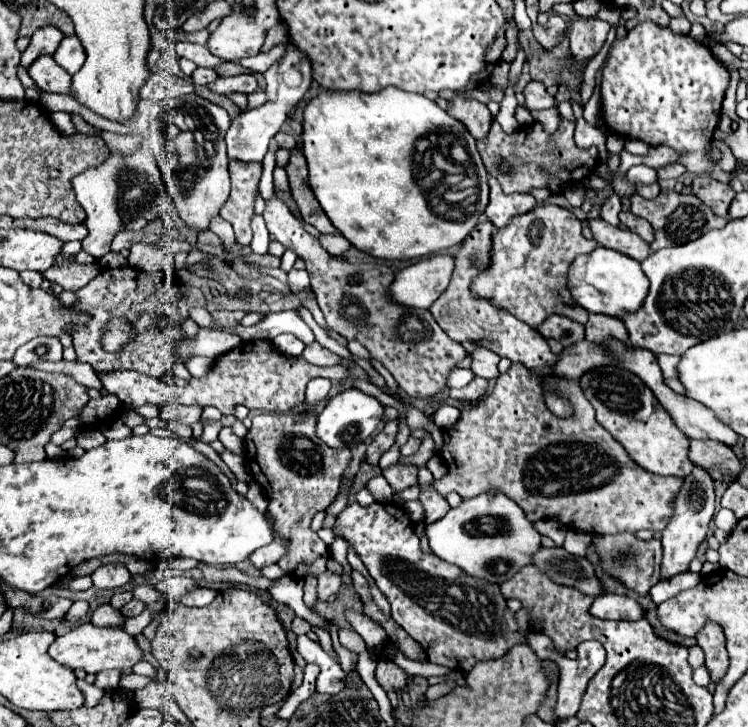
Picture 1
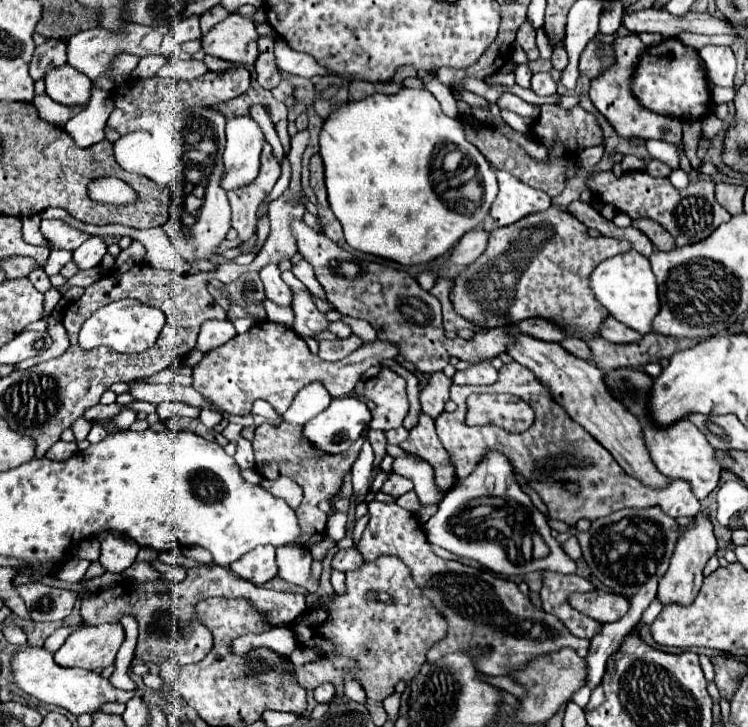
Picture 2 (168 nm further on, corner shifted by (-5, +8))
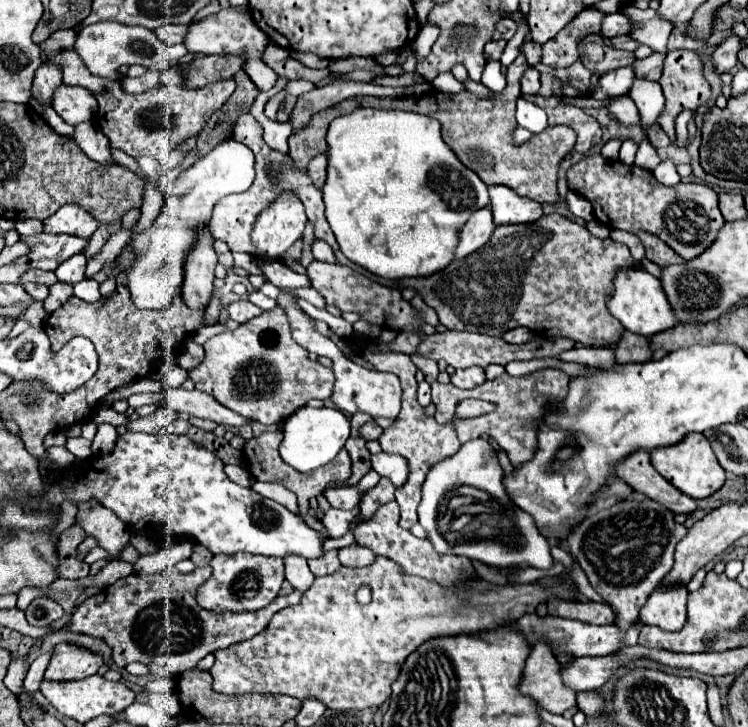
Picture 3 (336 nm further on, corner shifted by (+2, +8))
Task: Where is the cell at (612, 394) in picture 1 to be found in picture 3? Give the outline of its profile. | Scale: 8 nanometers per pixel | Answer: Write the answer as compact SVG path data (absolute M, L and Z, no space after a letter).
M692 432L692 434L684 436L674 446L664 446L664 448L650 450L650 458L652 458L652 466L670 484L674 484L678 490L682 490L684 494L688 494L690 498L696 498L696 500L706 498L712 492L716 492L724 484L724 478L726 478L722 466L716 462L716 456L714 456L710 444L708 444L708 440L698 432Z

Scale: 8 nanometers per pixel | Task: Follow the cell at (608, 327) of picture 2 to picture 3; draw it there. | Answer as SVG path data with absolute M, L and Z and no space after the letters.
M624 330L620 340L614 346L616 362L618 364L632 364L632 362L648 362L652 358L652 352L648 348L648 338L640 334L632 334Z

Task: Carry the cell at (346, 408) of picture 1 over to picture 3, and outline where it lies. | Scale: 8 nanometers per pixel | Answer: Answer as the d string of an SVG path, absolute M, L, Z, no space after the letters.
M298 408L284 424L284 440L280 442L280 456L298 472L312 472L336 458L350 436L350 420L338 408Z

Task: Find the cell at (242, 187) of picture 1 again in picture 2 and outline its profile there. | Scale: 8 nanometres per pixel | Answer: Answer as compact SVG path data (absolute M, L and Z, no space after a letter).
M265 142L261 152L261 170L253 184L243 186L239 190L227 192L229 204L231 204L231 228L237 230L239 240L247 242L255 234L257 226L257 208L263 202L263 198L273 190L275 182L281 176L281 164L273 156L271 144Z

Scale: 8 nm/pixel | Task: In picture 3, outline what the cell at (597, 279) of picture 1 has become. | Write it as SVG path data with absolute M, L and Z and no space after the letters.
M632 266L632 268L618 268L614 278L612 278L612 294L608 294L606 298L606 306L608 312L620 320L620 324L634 332L634 334L642 334L642 336L652 336L660 330L670 328L672 324L676 324L676 318L672 318L672 310L668 306L668 300L664 298L664 290L660 286L660 280L656 276L652 276L650 272L646 272L640 266Z

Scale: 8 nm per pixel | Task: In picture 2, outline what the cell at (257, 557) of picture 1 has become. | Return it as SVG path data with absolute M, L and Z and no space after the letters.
M257 546L255 550L247 552L243 558L231 562L231 570L253 584L265 584L279 574L275 562L275 548L273 546Z

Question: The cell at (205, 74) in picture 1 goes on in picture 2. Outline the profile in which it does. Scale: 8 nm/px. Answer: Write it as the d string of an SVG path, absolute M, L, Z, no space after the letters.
M169 60L159 72L159 78L175 78L175 80L193 80L199 74L205 74L207 66L197 60Z

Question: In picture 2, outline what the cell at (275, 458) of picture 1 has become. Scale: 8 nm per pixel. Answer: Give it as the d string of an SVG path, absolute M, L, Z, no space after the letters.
M281 422L279 426L261 424L255 430L255 438L251 444L253 444L253 452L255 452L257 472L263 478L287 476L293 482L297 482L305 492L301 506L295 510L297 518L299 518L299 526L301 526L301 538L299 538L299 542L295 542L295 546L311 548L317 540L321 540L325 536L327 514L321 512L317 508L317 504L321 500L331 500L333 496L339 494L339 490L343 486L343 478L349 474L353 462L357 460L357 454L359 454L364 441L365 439L361 436L344 453L337 454L337 456L327 456L327 454L321 454L317 448L313 448L303 438L299 424L289 424L289 422Z

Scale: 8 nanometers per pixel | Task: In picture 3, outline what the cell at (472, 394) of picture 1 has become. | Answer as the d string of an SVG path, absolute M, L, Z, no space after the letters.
M464 368L464 370L456 370L452 374L452 384L458 388L476 388L482 382L486 382L486 374L482 368Z

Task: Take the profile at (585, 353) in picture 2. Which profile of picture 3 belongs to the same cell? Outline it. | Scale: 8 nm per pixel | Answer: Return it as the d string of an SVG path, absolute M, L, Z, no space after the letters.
M574 346L558 356L562 362L580 362L596 368L612 368L616 366L612 346Z

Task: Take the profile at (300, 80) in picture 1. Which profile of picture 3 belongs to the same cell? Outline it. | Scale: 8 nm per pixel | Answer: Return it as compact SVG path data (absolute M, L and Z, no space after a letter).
M234 138L222 140L212 152L200 158L194 166L184 170L176 180L170 196L166 196L164 206L156 222L138 234L132 242L136 250L136 262L130 266L128 290L138 308L164 308L172 302L176 292L182 286L182 262L188 246L196 238L200 226L208 226L214 204L234 192L244 192L254 182L254 154L242 142Z

